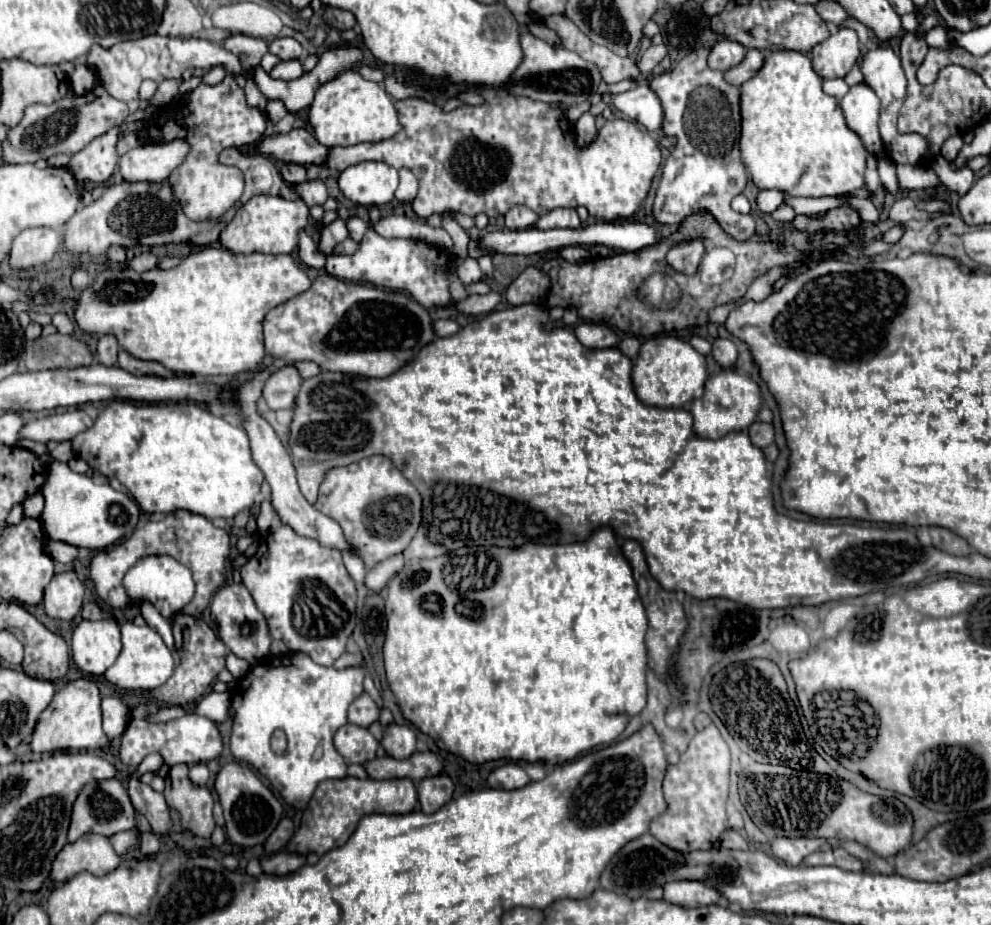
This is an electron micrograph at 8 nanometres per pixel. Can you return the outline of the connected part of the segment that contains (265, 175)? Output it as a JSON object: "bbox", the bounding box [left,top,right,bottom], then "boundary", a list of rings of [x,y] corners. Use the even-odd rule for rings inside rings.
{"bbox":[219,148,295,204],"boundary":[[[227,148],[219,154],[219,162],[237,166],[243,172],[245,194],[241,198],[241,204],[255,194],[271,194],[271,196],[281,196],[285,200],[295,198],[295,192],[281,178],[277,166],[265,156],[247,156],[237,148]]]}

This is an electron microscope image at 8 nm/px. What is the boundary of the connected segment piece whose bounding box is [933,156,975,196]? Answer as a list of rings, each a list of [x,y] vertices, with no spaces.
[[[933,156],[933,172],[937,174],[937,178],[945,188],[949,188],[951,192],[957,192],[959,196],[969,192],[975,178],[975,174],[967,166],[961,170],[955,170],[951,162],[947,162],[943,156]]]

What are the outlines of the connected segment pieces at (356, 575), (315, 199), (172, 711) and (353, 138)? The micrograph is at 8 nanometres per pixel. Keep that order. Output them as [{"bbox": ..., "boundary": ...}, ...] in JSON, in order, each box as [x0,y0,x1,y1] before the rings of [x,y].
[{"bbox":[343,552,367,584],"boundary":[[[343,552],[343,562],[345,562],[345,568],[349,570],[351,578],[353,578],[357,584],[363,584],[365,574],[367,574],[363,562],[361,562],[357,556],[353,556],[351,552]]]},{"bbox":[293,180,329,206],"boundary":[[[309,180],[309,182],[301,182],[295,184],[293,190],[305,200],[307,206],[315,206],[315,204],[325,204],[325,200],[329,198],[327,188],[321,180]]]},{"bbox":[151,706,185,722],"boundary":[[[163,706],[155,716],[151,716],[153,722],[167,722],[167,720],[173,720],[173,718],[179,718],[183,716],[185,710],[179,708],[179,706]]]},{"bbox":[309,70,401,146],"boundary":[[[347,70],[321,86],[309,110],[315,138],[323,146],[351,146],[359,142],[379,142],[401,130],[393,98],[377,84],[361,78],[357,70]]]}]

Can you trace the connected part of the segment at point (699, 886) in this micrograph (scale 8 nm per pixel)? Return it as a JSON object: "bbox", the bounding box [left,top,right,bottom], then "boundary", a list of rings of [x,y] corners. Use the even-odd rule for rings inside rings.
{"bbox":[663,880,719,906],"boundary":[[[679,880],[665,884],[663,890],[665,890],[663,900],[673,902],[675,906],[707,906],[719,900],[719,892],[705,886],[703,882]]]}

